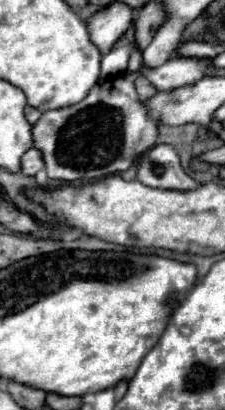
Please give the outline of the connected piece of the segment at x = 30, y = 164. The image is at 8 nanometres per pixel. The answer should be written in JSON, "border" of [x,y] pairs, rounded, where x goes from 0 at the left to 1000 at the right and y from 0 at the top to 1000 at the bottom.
{"border":[[[129,361],[129,366],[102,376],[102,390],[93,390],[93,424],[156,429],[173,415],[191,415],[182,371],[156,366],[156,361]]]}

